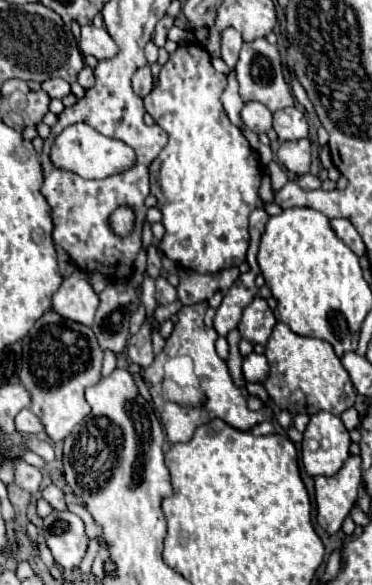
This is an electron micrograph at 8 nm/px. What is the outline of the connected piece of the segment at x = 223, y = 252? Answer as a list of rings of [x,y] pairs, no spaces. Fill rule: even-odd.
[[[180,45],[180,49],[176,49],[176,51],[170,55],[168,63],[162,67],[162,71],[160,71],[160,75],[158,75],[158,85],[154,87],[154,91],[144,97],[144,107],[146,107],[146,111],[148,111],[148,113],[154,117],[154,121],[168,133],[166,147],[162,149],[160,155],[151,163],[149,169],[150,193],[157,199],[156,206],[158,206],[158,209],[162,211],[162,215],[164,215],[162,223],[164,223],[164,227],[166,227],[166,233],[164,233],[164,237],[162,237],[162,241],[160,241],[158,247],[160,247],[160,251],[162,251],[170,261],[174,261],[174,263],[180,265],[180,267],[192,269],[192,271],[196,271],[196,273],[218,273],[218,271],[224,269],[224,267],[238,267],[240,263],[244,263],[244,261],[246,261],[246,251],[248,251],[248,239],[250,239],[250,237],[248,237],[248,217],[250,217],[250,213],[252,213],[254,209],[258,209],[258,207],[264,205],[262,199],[260,199],[260,195],[258,195],[258,191],[260,191],[260,179],[262,179],[260,161],[254,157],[254,153],[252,153],[252,149],[250,149],[246,137],[240,133],[240,129],[230,123],[230,119],[228,119],[228,115],[226,115],[226,111],[224,111],[222,103],[220,103],[220,95],[222,95],[224,87],[226,87],[226,75],[218,73],[218,71],[212,67],[210,55],[206,53],[206,49],[200,49],[200,45]]]

